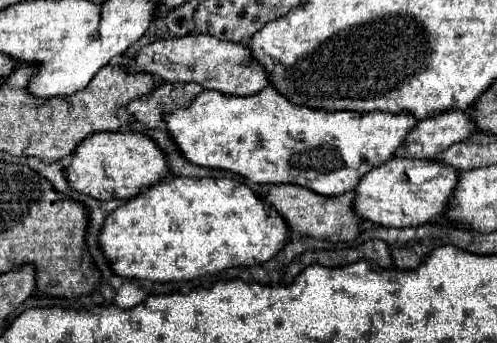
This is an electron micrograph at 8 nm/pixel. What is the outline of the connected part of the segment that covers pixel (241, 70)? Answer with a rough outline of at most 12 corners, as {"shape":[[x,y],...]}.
{"shape":[[155,40],[127,64],[227,96],[269,86],[243,44]]}

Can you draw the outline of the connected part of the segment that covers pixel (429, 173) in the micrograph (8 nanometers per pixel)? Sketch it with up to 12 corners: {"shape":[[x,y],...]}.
{"shape":[[391,158],[355,188],[353,212],[381,226],[445,214],[457,172]]}

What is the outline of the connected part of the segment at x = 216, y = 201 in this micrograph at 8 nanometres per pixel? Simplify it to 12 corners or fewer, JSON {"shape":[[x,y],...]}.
{"shape":[[171,178],[105,218],[117,276],[271,260],[285,224],[243,182]]}

